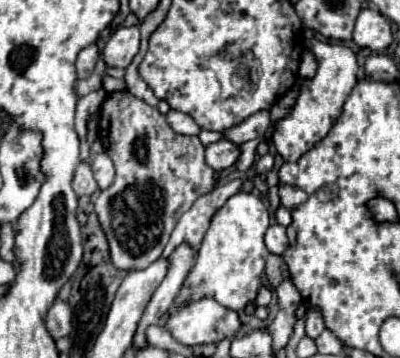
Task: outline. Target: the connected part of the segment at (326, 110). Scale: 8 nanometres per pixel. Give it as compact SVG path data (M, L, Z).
M304 30L304 44L316 56L318 72L312 80L300 80L302 94L298 96L296 108L290 112L290 116L280 120L274 130L272 142L276 144L278 154L286 162L298 160L304 152L308 152L314 144L318 144L330 132L332 124L338 120L342 112L342 106L346 102L346 96L350 94L350 88L354 88L354 80L358 80L358 62L350 46L322 42L310 30Z

